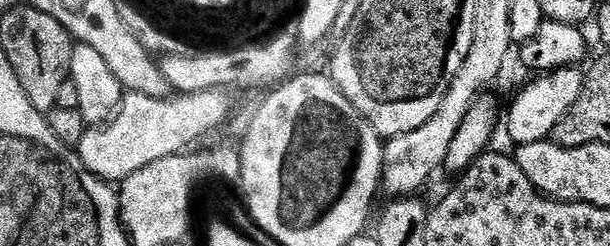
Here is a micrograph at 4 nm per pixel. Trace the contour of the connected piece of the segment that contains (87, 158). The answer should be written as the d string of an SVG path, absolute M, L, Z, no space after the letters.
M208 89L202 93L187 93L184 95L166 95L152 97L142 93L130 92L122 100L118 110L103 125L90 125L86 128L83 139L77 145L75 152L81 157L81 162L87 167L89 173L102 177L110 183L120 183L135 175L147 163L155 163L155 159L171 157L175 153L186 152L200 137L208 135L212 129L217 129L229 117L233 109L233 101L224 89Z

